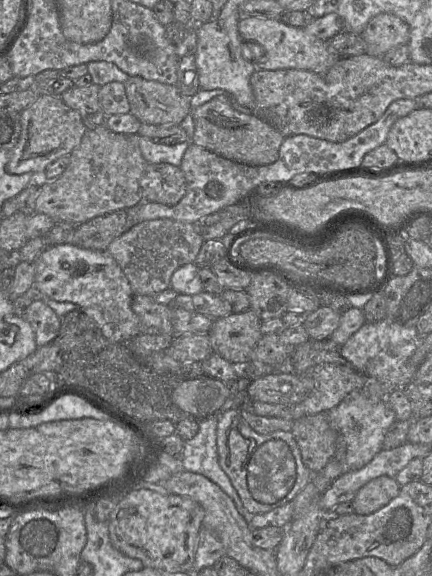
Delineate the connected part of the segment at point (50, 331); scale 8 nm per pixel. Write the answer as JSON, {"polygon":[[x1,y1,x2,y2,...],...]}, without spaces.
{"polygon":[[42,300,33,301,29,306,25,319,35,332,38,347,52,343,60,330,60,317]]}

